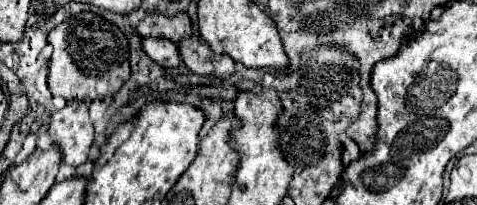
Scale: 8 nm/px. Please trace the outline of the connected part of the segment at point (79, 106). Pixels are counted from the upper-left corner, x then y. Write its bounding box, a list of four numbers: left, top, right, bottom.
[49,100,93,166]

